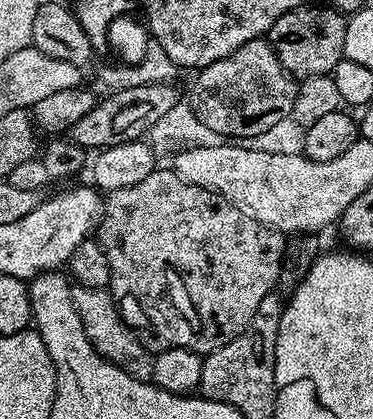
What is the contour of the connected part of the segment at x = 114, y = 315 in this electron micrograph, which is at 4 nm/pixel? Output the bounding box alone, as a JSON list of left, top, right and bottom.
[72,285,154,381]

